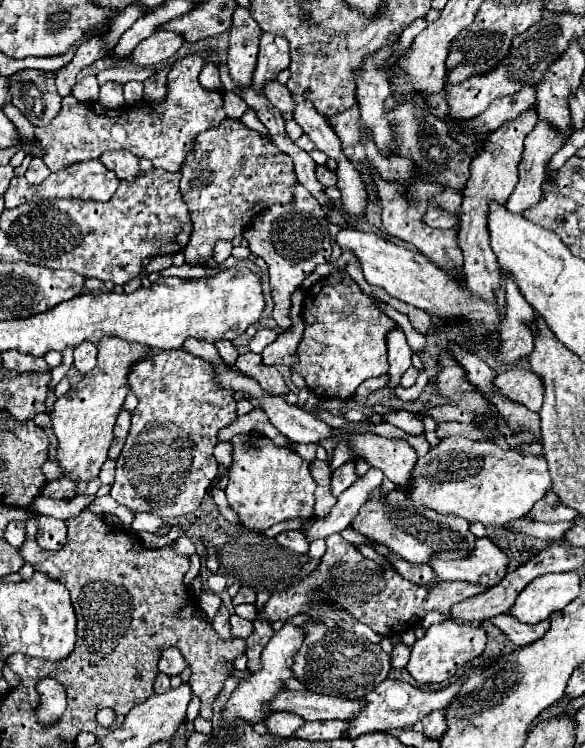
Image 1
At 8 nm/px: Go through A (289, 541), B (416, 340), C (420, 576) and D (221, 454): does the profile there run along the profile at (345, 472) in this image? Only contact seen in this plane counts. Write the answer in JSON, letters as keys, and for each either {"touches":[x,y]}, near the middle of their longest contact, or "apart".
{"A":"apart","B":"apart","C":"apart","D":"apart"}

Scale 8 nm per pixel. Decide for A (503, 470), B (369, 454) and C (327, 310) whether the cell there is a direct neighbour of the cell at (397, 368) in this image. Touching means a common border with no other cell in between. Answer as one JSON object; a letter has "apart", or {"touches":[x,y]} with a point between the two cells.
{"A":"apart","B":"apart","C":{"touches":[386,348]}}

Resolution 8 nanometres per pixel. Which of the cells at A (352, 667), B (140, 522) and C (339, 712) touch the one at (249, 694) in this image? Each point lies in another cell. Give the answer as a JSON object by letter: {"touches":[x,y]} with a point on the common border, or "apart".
{"A":{"touches":[297,652]},"B":"apart","C":{"touches":[274,697]}}

